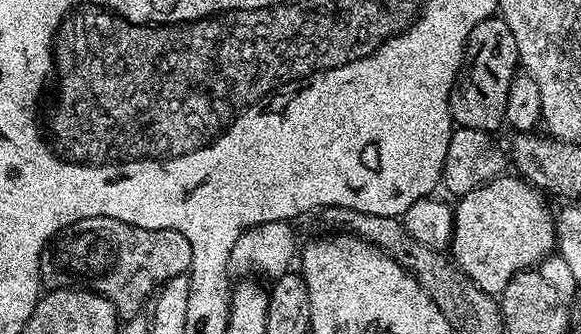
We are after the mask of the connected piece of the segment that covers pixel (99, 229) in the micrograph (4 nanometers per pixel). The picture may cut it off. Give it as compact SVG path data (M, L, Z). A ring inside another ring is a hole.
M87 217L59 232L41 254L41 282L53 289L84 285L109 299L118 316L137 317L149 294L151 299L158 288L170 279L184 276L194 263L191 241L187 241L183 233L175 233L175 229L139 229L135 225L127 225L127 221L115 221L115 217Z

